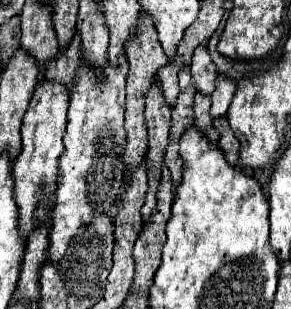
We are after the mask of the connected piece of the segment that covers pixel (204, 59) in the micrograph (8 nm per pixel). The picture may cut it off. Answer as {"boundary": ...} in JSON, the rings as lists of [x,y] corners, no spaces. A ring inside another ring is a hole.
{"boundary":[[[204,46],[196,48],[190,70],[192,70],[196,90],[204,96],[210,96],[214,92],[214,84],[216,84],[216,66]]]}

